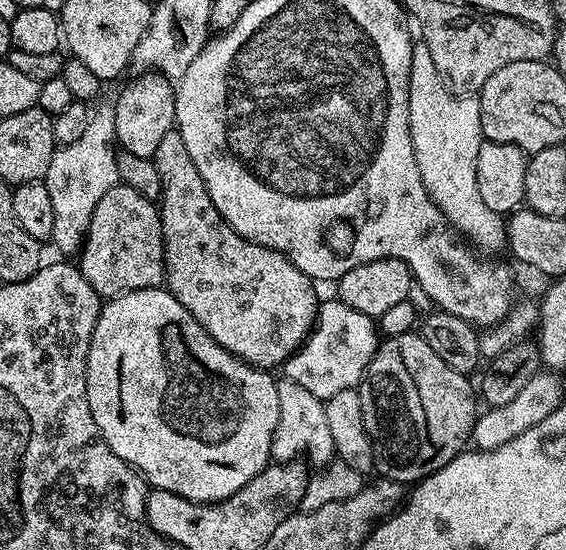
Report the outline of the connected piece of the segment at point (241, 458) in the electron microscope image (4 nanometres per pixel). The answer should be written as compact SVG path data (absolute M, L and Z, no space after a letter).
M165 287L128 291L121 293L119 297L109 298L98 313L86 360L88 407L92 411L92 419L96 419L96 427L104 443L108 443L108 447L112 447L112 451L120 455L120 459L124 459L133 469L138 470L153 488L172 491L189 501L203 503L223 501L236 495L236 491L240 491L244 483L260 475L260 471L264 471L266 466L271 464L270 448L280 419L280 395L278 381L270 377L273 376L267 370L249 365L248 362L232 356L224 347L220 347L220 343L216 343L216 339L212 339L212 335L208 335L208 331L204 331L204 327L196 323L196 319L192 319L190 312Z

